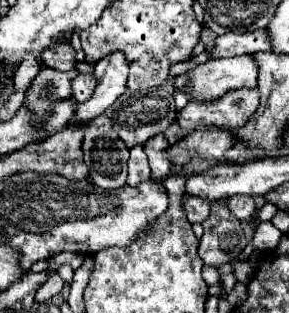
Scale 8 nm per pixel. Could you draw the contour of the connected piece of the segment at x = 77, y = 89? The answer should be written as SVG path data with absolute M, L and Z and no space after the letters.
M80 73L74 83L72 83L72 97L78 101L78 103L84 103L92 97L94 93L94 87L96 87L98 79L94 73Z

